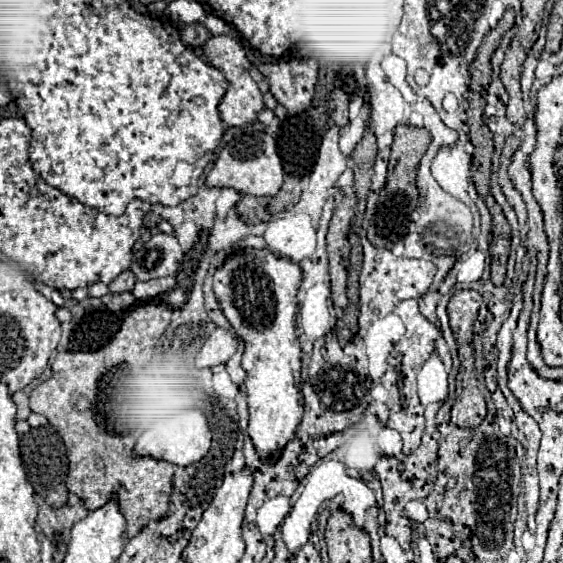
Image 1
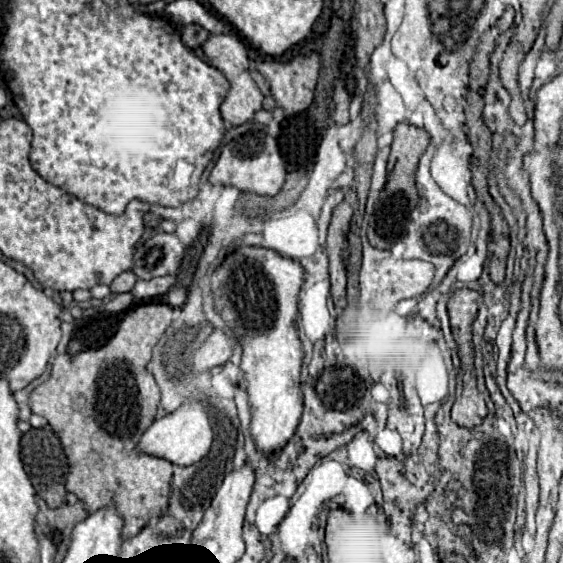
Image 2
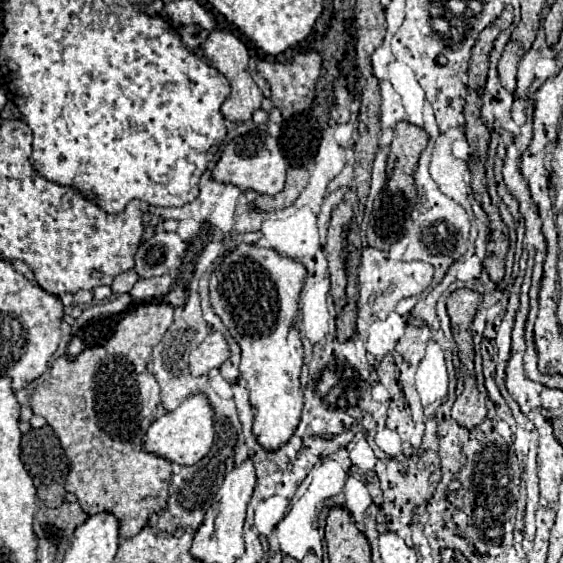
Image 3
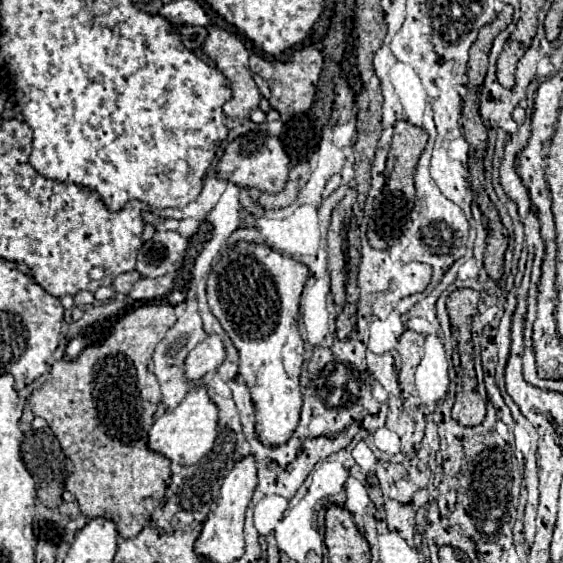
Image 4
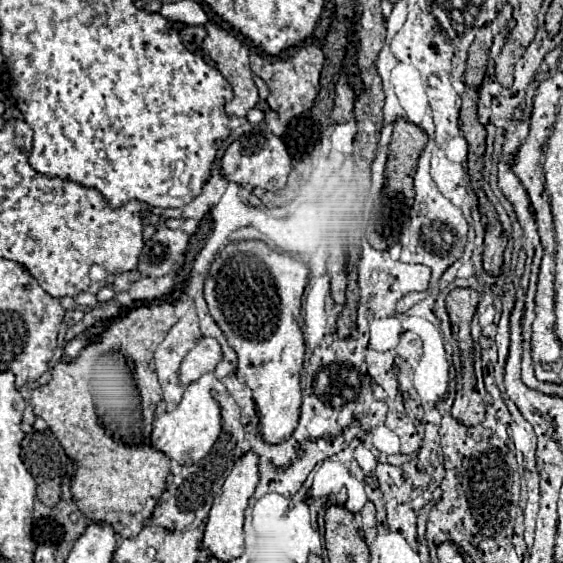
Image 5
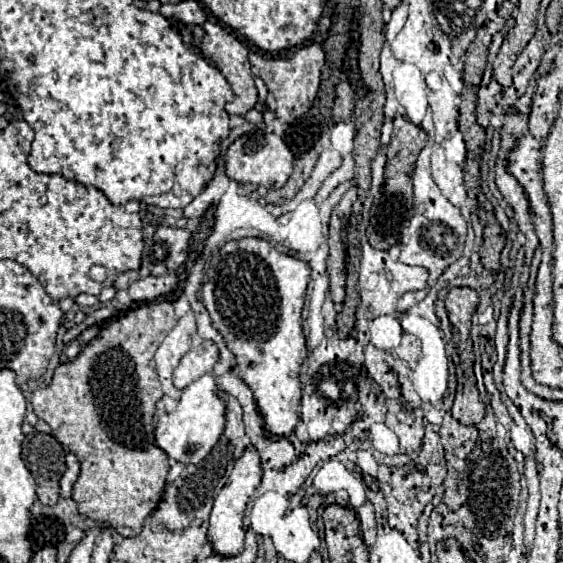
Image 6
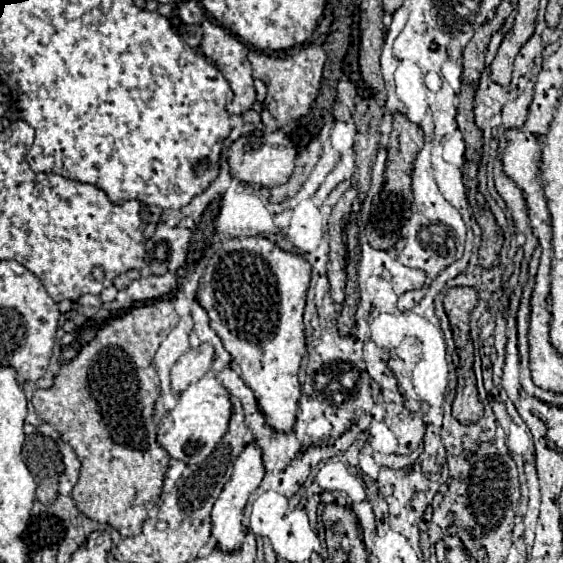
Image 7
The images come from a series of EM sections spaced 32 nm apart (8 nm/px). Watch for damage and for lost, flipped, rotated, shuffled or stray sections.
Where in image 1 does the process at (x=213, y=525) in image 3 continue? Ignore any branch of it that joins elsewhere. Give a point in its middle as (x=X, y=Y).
(x=217, y=544)

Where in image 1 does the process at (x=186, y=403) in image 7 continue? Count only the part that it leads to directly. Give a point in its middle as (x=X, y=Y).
(x=183, y=438)

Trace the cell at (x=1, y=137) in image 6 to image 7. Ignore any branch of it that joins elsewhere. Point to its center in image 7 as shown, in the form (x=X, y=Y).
(x=60, y=229)

